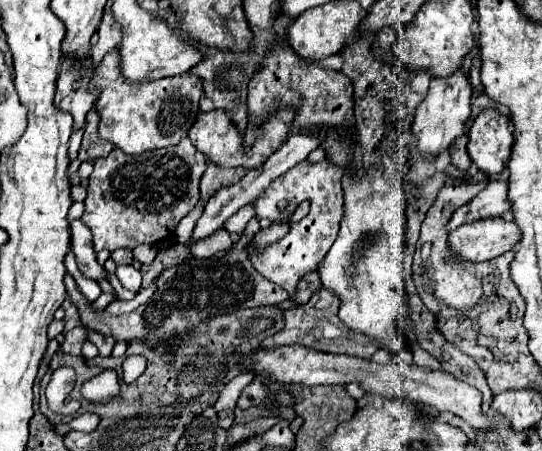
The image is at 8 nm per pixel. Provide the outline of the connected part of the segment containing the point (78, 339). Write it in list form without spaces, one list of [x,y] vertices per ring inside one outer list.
[[[81,325],[81,327],[71,329],[71,331],[65,335],[65,341],[63,341],[61,349],[63,349],[65,353],[79,355],[79,353],[81,353],[81,345],[87,341],[89,333],[93,333],[93,331],[91,331],[91,329],[87,329],[87,327],[83,327],[83,325]]]

